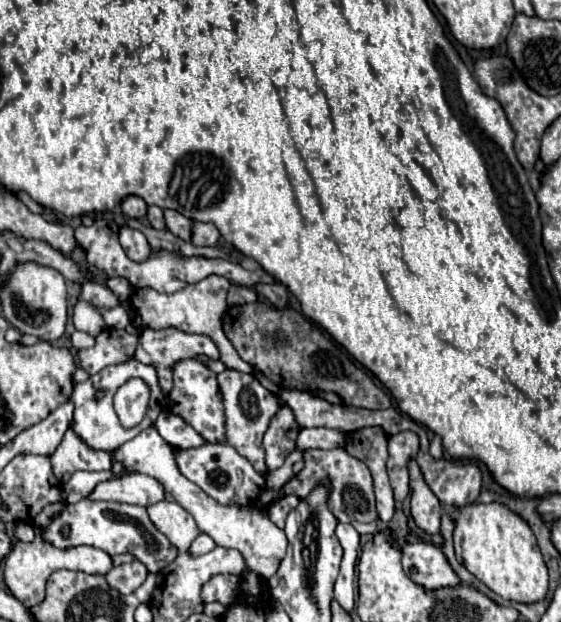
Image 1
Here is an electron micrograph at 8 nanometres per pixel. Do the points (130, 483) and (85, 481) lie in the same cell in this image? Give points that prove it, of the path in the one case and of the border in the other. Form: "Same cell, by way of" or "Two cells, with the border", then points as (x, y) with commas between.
Two cells, with the border (89, 497), (96, 484), (111, 480), (113, 477), (119, 476), (124, 472)

